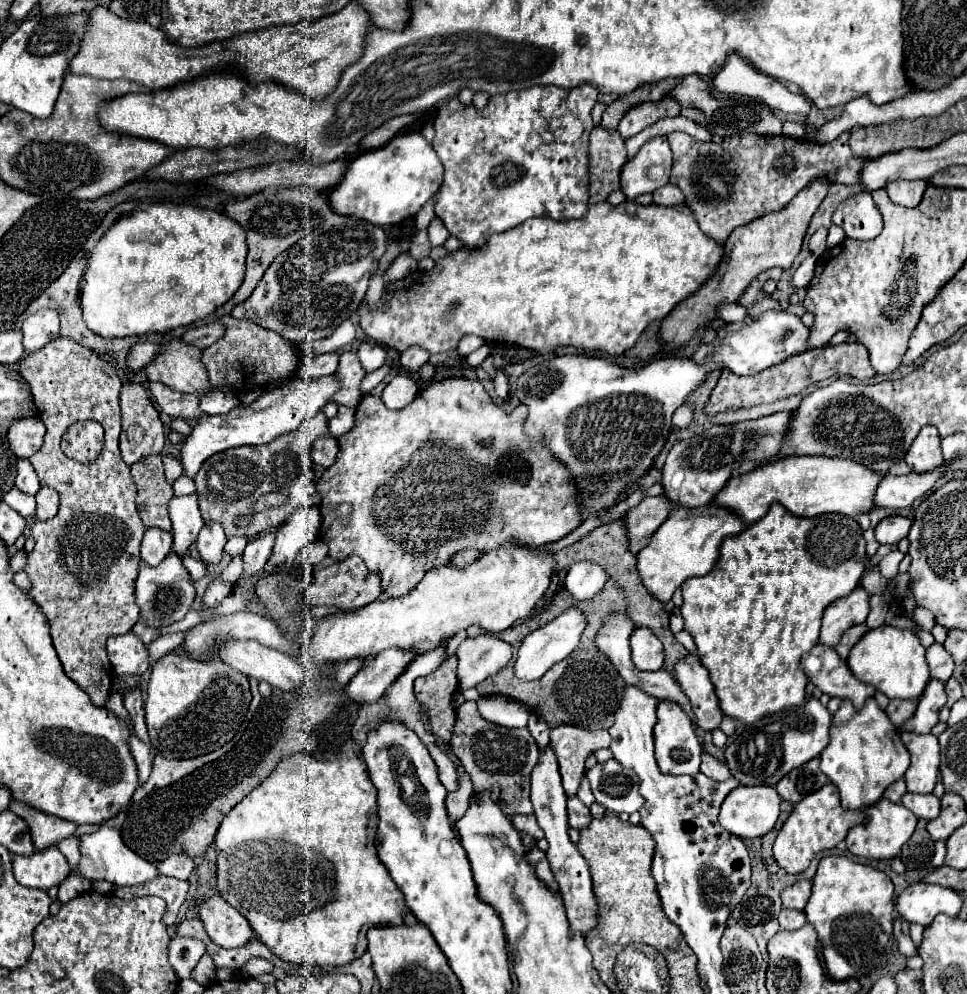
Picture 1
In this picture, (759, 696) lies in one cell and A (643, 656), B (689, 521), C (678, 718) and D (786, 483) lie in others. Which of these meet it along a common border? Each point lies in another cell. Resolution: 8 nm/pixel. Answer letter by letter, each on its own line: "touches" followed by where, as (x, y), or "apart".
A: apart
B: touches (716, 558)
C: apart
D: touches (800, 516)

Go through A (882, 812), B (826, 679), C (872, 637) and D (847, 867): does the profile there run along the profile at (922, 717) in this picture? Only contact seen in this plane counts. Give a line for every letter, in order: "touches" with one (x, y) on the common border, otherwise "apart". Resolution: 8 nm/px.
A: apart
B: apart
C: touches (924, 688)
D: apart

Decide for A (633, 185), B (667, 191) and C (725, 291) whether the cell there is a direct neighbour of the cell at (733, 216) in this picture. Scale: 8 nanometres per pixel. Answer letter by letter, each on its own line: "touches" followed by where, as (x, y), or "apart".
A: touches (672, 159)
B: touches (681, 192)
C: touches (776, 210)

